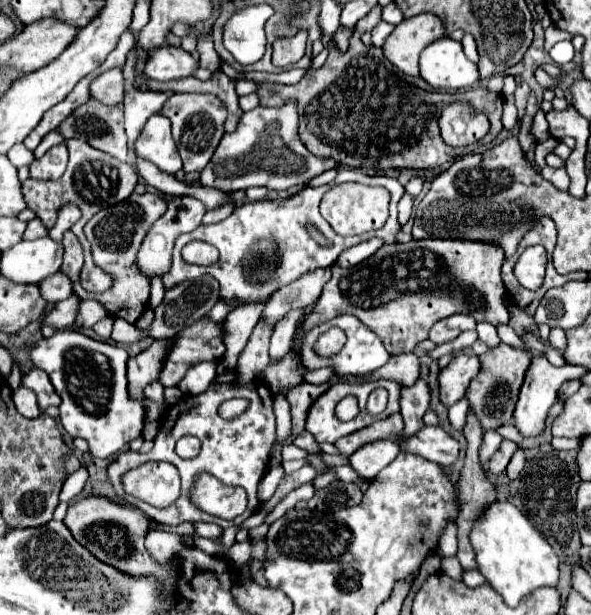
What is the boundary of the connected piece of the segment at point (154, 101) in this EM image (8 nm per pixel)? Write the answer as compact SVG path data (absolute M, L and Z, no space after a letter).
M137 46L127 54L127 62L123 66L123 80L125 80L125 130L129 136L129 148L133 148L135 138L139 136L141 128L145 126L147 118L161 110L165 100L174 93L167 92L139 92L135 88L135 72L137 72Z

